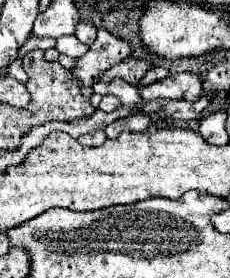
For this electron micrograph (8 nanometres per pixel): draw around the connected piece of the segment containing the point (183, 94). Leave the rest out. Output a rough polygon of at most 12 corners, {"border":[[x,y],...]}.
{"border":[[182,72],[140,88],[144,100],[196,100],[196,74]]}

